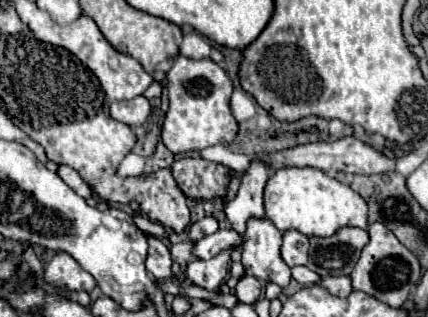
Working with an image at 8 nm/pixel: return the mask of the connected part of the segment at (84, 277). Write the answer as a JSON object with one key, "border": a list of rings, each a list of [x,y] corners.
{"border":[[[58,252],[46,266],[44,272],[46,280],[58,280],[58,284],[66,284],[70,290],[86,290],[92,292],[96,286],[96,280],[92,274],[80,268],[80,264],[66,252]]]}

